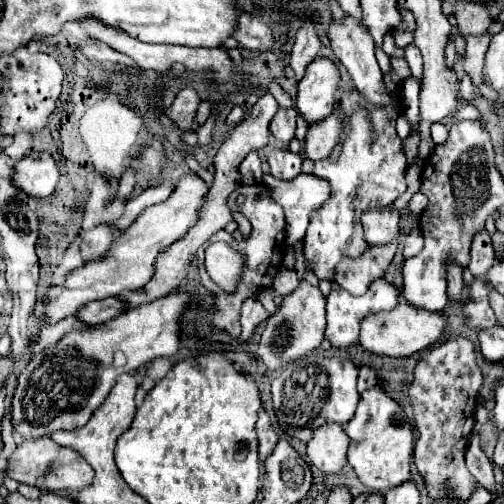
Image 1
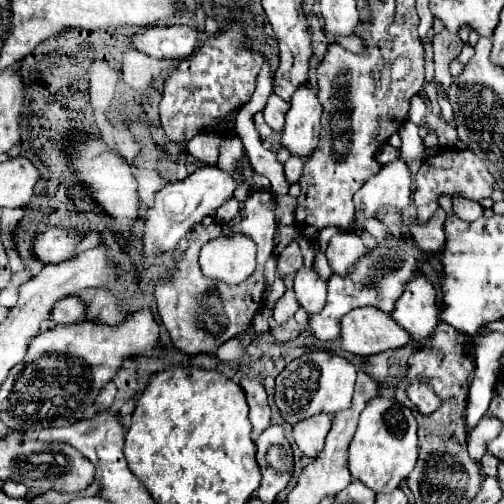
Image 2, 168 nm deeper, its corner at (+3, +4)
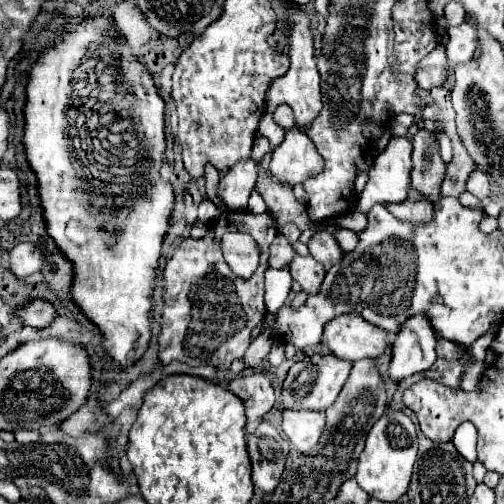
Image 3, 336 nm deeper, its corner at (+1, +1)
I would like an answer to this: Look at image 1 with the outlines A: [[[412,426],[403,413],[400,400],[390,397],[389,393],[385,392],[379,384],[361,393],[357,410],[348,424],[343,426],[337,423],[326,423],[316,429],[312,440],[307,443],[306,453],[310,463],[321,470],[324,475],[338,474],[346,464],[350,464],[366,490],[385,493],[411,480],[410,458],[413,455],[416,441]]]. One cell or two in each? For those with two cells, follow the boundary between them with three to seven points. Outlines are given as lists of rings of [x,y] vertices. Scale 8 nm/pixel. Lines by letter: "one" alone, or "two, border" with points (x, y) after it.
A: two, border (344, 426), (344, 432), (348, 437), (346, 452), (348, 463)

